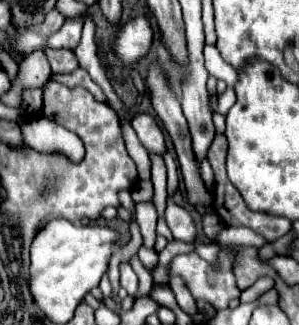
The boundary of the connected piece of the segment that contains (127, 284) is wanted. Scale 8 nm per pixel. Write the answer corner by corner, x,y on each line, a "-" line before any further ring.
121,263
121,265
119,265
119,271
121,271
121,287
123,287
131,297
135,297
135,295
137,295
137,289
139,289
139,281
137,281
135,271
131,269
129,263

